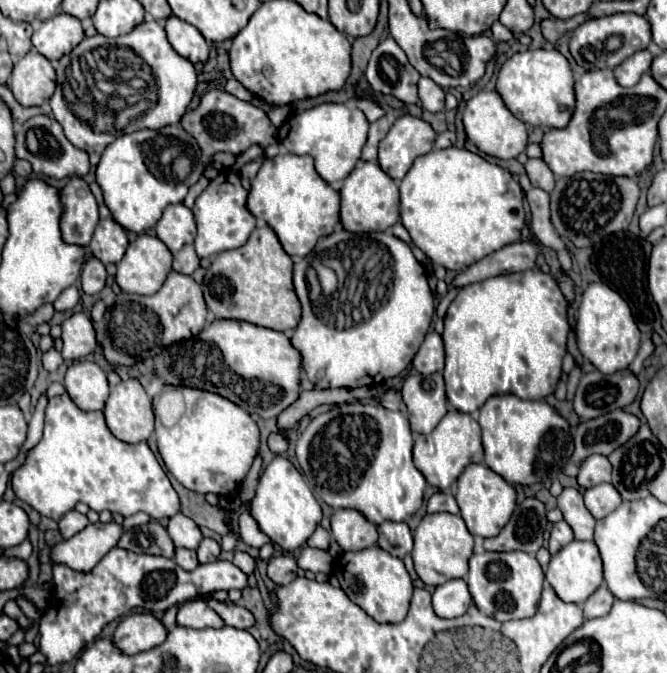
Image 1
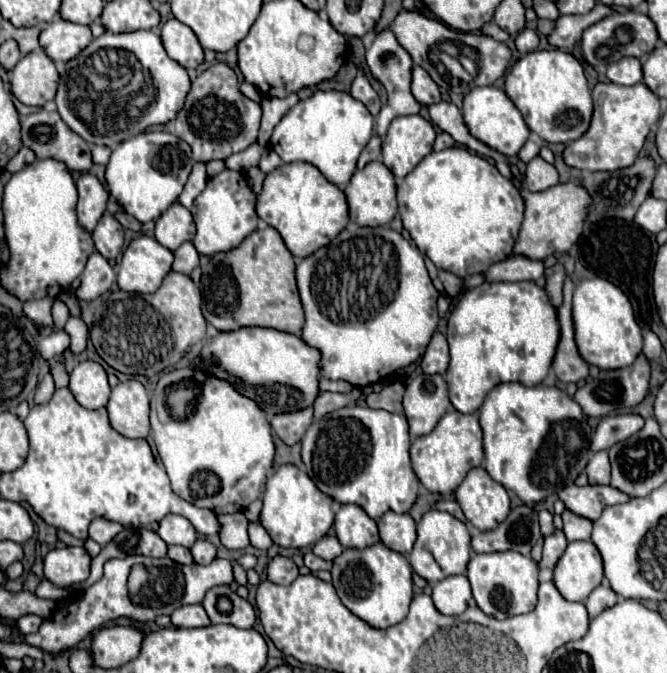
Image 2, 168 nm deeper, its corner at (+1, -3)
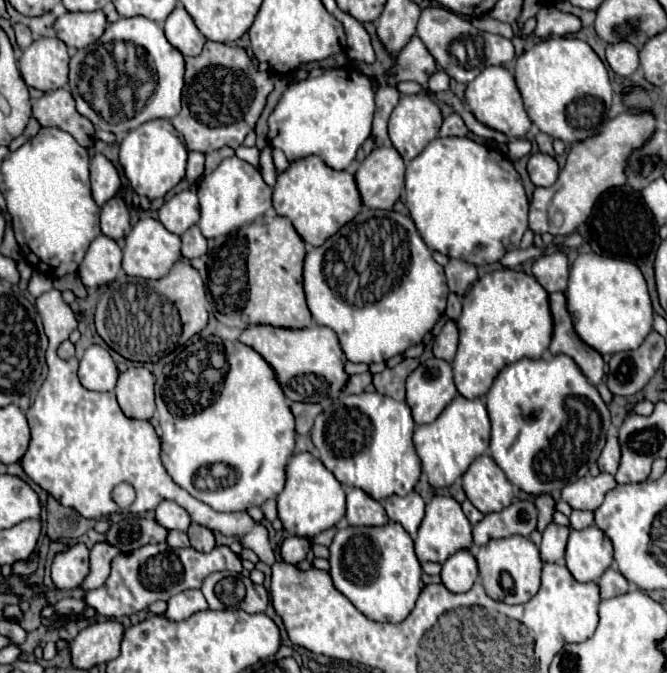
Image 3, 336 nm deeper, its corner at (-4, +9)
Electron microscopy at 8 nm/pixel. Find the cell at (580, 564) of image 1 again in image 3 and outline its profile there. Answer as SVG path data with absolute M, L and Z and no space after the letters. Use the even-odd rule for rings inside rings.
M598 528L572 530L566 546L566 566L580 582L596 582L612 564L612 542Z

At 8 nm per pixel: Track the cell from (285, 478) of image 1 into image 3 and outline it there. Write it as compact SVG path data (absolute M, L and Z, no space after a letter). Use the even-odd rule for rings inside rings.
M304 452L294 454L288 468L286 468L286 486L278 496L278 516L284 524L284 530L288 530L294 536L306 536L314 538L316 534L336 526L346 514L346 496L342 490L342 484L320 464L320 458Z

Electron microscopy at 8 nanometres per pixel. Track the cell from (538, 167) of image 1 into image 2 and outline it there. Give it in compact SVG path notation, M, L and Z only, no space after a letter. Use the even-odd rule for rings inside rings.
M533 158L527 164L527 172L525 172L525 186L531 192L543 192L547 188L553 188L555 184L559 184L559 174L555 170L553 164L545 162L543 158Z

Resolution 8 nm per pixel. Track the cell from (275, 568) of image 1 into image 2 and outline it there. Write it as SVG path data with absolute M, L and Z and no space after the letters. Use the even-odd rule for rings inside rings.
M275 556L267 566L267 576L269 576L271 582L287 586L299 576L299 570L297 570L297 566L295 566L295 562L291 558Z

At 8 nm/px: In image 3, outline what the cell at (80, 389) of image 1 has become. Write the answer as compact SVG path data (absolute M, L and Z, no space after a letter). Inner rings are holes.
M90 346L80 360L78 378L82 386L88 390L96 392L114 390L118 380L118 370L108 350L104 350L102 346Z

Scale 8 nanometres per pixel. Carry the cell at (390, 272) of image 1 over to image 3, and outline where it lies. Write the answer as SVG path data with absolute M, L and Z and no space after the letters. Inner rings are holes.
M362 208L354 220L342 226L322 246L307 249L303 288L312 318L338 334L340 346L350 362L364 364L386 362L410 346L420 344L424 334L428 334L444 314L448 296L444 268L432 258L432 250L424 244L412 218L394 210L370 208Z

